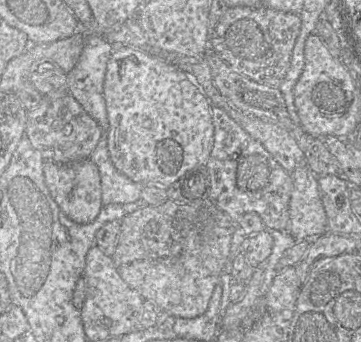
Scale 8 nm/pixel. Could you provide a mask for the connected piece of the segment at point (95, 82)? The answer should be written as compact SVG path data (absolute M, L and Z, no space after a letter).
M90 35L80 58L67 75L69 93L104 130L108 116L103 96L107 63L117 46L100 35Z

